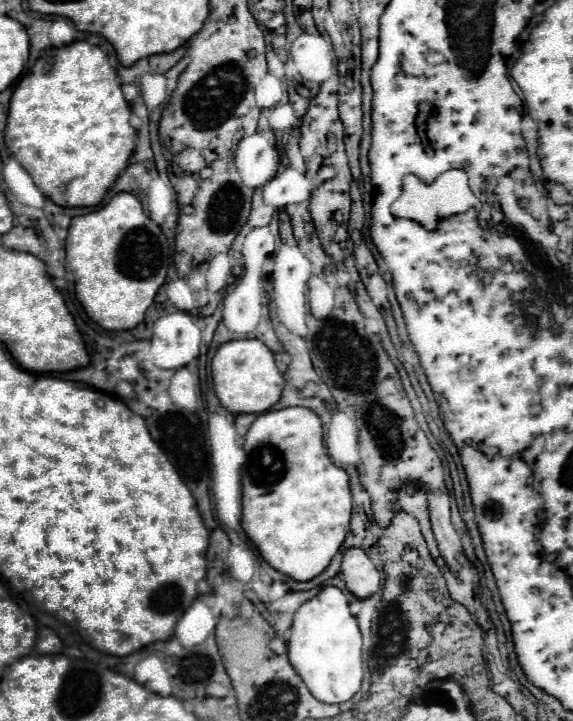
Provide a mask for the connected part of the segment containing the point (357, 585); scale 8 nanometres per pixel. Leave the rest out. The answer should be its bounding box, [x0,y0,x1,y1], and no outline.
[340,548,382,598]

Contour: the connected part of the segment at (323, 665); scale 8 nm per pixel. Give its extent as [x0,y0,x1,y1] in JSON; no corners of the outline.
[288,586,362,704]

